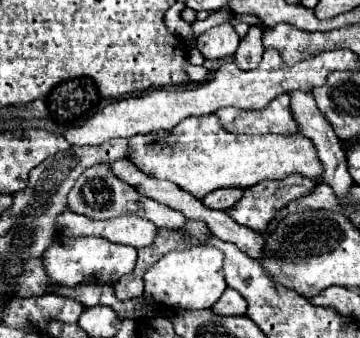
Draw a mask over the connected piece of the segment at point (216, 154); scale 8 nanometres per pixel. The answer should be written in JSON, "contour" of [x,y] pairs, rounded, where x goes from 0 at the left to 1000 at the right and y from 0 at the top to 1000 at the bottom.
{"contour":[[[600,337],[522,349],[478,385],[378,396],[361,408],[350,467],[383,497],[417,497],[417,521],[472,533],[556,592],[606,556],[689,556],[722,533],[783,527],[817,509],[889,527],[889,479],[878,473],[878,444],[850,402],[644,396],[611,373]]]}

